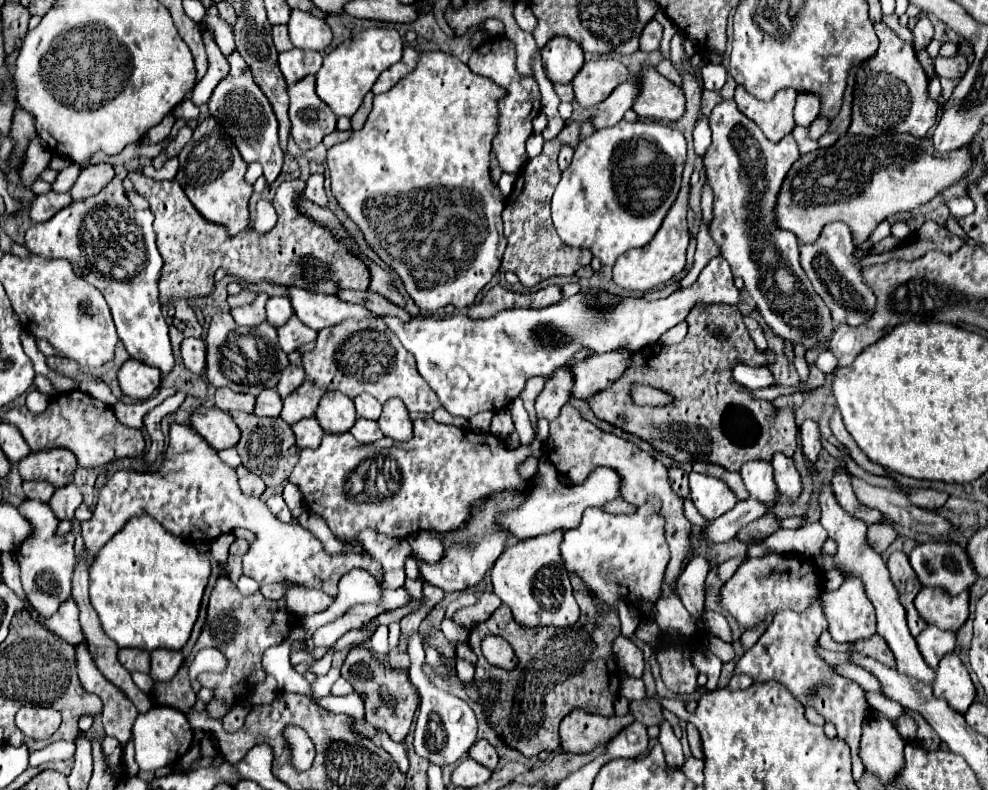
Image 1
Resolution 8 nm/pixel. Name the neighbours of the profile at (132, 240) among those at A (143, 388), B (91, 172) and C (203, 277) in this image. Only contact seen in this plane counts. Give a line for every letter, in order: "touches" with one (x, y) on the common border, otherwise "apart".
A: touches (149, 365)
B: touches (96, 193)
C: touches (159, 253)

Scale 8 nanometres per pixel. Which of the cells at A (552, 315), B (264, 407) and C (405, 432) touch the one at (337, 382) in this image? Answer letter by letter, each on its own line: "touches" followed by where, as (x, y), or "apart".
A: touches (412, 358)
B: touches (281, 408)
C: touches (401, 401)

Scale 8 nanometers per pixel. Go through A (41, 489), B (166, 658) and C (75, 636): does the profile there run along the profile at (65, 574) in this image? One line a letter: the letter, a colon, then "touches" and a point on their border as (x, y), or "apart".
A: touches (38, 500)
B: apart
C: touches (59, 606)

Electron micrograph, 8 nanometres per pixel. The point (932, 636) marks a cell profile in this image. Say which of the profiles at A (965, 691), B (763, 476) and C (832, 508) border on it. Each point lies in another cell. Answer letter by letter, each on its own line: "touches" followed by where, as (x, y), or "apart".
A: touches (941, 659)
B: apart
C: touches (922, 655)

